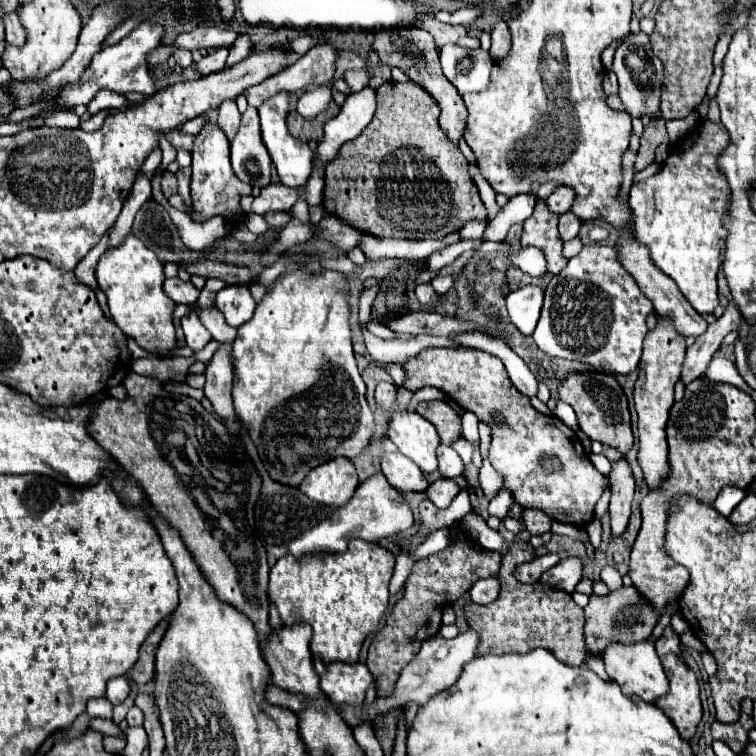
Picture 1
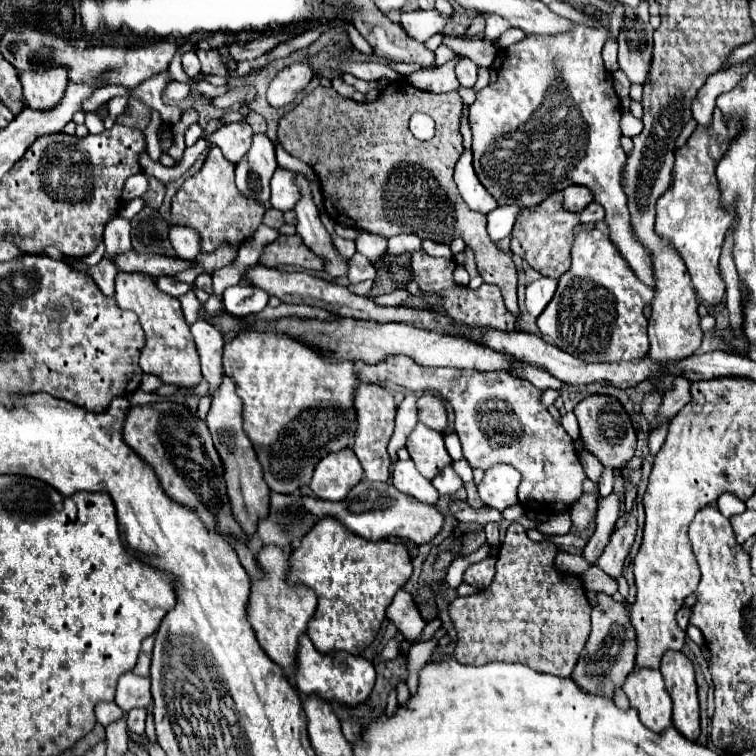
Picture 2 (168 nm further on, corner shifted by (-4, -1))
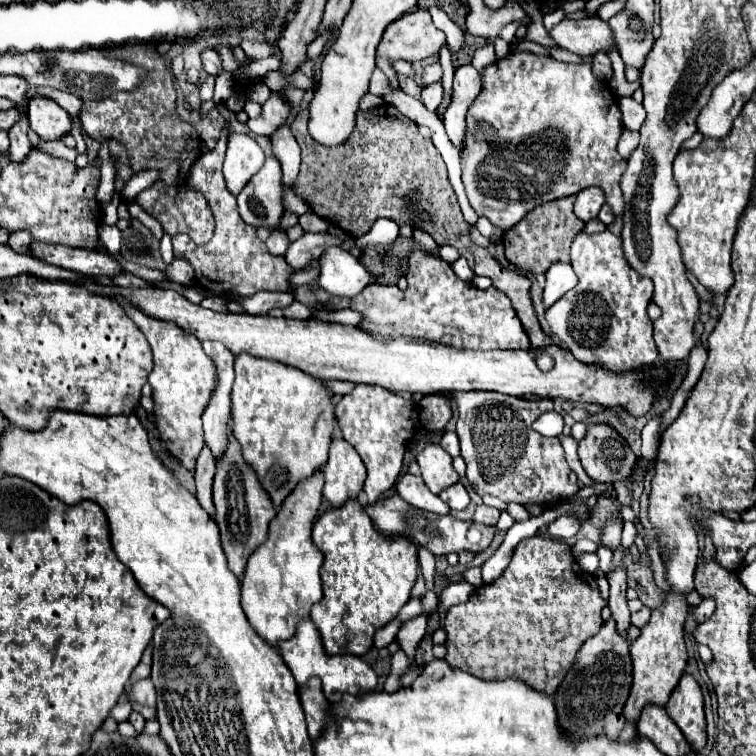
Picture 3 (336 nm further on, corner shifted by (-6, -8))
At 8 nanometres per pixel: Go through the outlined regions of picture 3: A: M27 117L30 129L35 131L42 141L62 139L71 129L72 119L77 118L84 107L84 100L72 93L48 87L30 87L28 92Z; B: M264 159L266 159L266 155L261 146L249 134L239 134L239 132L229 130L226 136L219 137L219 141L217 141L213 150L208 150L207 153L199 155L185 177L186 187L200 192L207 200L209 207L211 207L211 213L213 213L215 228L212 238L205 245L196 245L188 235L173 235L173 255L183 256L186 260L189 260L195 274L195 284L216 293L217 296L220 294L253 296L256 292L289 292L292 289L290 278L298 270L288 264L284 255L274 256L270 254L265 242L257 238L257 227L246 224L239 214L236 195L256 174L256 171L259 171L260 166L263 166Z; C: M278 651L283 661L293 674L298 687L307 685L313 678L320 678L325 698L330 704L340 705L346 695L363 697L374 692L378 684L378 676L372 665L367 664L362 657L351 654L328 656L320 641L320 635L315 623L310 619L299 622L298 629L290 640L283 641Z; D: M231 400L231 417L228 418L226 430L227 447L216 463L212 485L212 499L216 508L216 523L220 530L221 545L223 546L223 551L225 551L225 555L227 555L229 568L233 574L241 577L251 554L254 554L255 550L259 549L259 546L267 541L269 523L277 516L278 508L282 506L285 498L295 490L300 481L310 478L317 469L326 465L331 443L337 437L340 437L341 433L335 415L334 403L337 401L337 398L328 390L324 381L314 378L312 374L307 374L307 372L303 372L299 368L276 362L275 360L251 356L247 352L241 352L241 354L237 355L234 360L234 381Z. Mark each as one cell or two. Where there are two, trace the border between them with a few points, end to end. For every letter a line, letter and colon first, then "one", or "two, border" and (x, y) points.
A: two, border (29, 98), (33, 94), (51, 97), (72, 118)
B: two, border (225, 136), (226, 147), (221, 170), (226, 187), (235, 195)
C: one
D: two, border (231, 416), (232, 434), (240, 445), (242, 457), (256, 474), (260, 485), (277, 509)

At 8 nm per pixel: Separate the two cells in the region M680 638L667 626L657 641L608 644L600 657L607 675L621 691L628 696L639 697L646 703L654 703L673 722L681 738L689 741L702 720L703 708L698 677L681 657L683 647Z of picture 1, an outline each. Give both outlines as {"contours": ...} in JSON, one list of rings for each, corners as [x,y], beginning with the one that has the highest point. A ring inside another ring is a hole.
{"contours":[[[[669,626],[663,630],[661,637],[654,641],[655,650],[658,657],[661,659],[665,675],[669,681],[669,690],[665,695],[657,698],[654,703],[657,708],[664,712],[665,716],[673,722],[681,738],[689,741],[694,737],[698,725],[703,716],[703,708],[701,706],[701,698],[699,696],[700,689],[698,684],[698,677],[691,668],[685,664],[682,656],[682,644],[680,643],[680,635],[677,635]]],[[[653,640],[608,644],[600,657],[609,678],[613,679],[621,691],[628,696],[639,697],[646,703],[656,703],[657,698],[665,695],[669,690],[669,681]]]]}

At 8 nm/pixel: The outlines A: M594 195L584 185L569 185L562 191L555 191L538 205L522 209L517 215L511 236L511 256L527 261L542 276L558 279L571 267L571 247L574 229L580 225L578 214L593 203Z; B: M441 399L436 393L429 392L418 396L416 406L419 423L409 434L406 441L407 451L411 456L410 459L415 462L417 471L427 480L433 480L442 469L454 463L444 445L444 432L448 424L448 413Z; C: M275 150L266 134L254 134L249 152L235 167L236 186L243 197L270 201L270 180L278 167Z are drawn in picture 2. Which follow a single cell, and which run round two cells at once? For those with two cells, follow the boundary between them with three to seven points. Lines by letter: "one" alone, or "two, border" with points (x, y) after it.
A: two, border (562, 191), (562, 206), (567, 210), (578, 213)
B: two, border (419, 423), (424, 423), (443, 434)
C: one

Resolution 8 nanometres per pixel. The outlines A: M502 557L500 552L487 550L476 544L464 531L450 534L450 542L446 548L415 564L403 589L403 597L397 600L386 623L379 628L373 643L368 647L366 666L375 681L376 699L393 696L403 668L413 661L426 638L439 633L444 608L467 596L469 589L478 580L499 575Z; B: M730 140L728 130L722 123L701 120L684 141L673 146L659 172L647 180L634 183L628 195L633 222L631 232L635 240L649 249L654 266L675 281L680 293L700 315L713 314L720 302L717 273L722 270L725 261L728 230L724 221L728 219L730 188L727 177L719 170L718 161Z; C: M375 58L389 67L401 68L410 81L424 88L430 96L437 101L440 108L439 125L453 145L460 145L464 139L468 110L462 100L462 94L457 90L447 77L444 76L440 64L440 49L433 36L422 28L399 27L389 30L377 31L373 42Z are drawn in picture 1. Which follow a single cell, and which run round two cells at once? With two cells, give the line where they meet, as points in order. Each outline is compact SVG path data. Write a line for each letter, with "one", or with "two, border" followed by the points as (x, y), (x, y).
A: one
B: one
C: one

